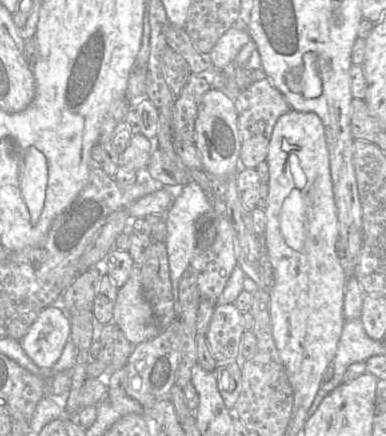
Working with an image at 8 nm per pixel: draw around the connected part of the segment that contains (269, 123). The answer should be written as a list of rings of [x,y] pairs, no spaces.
[[[267,77],[257,80],[241,90],[235,98],[234,104],[240,138],[240,167],[255,169],[260,162],[266,160],[269,141],[278,118],[291,108]]]

